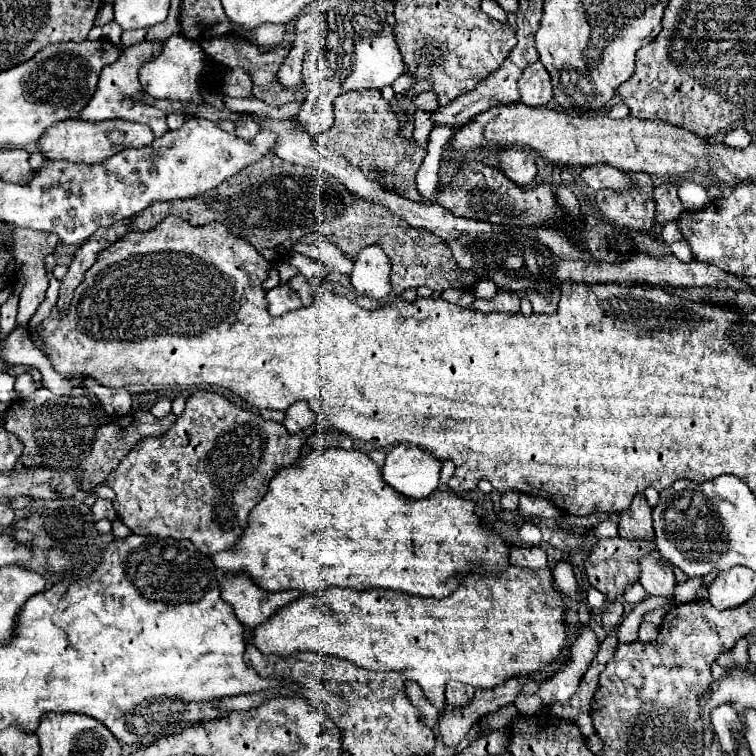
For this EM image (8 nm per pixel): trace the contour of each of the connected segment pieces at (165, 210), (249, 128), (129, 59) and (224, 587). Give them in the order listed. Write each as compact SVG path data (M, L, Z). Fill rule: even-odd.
M269 152L269 156L263 156L257 160L257 164L249 164L237 172L237 176L225 180L225 184L219 184L217 188L195 196L193 200L169 200L151 204L145 208L145 212L139 212L131 220L129 228L133 232L147 232L169 214L187 220L191 226L221 222L235 236L247 240L269 262L283 260L283 256L291 252L291 246L309 232L317 232L331 244L337 244L349 258L353 258L363 246L379 244L391 260L391 286L393 294L397 296L407 288L419 286L429 286L435 292L449 288L471 290L479 280L475 272L461 270L457 266L449 246L439 236L405 224L383 204L353 196L353 192L343 188L343 184L327 172L301 164L289 164L275 152Z
M243 116L235 128L235 136L243 138L243 140L253 140L253 136L259 132L259 124L249 118L249 116Z
M141 42L141 44L133 44L129 48L123 48L121 56L117 58L117 62L113 62L111 66L105 66L101 76L99 76L99 86L97 92L93 94L91 102L85 106L85 110L81 112L83 120L107 120L107 118L121 118L121 120L129 120L129 122L141 122L141 124L149 124L149 128L153 130L155 138L163 136L167 132L167 122L165 122L165 112L159 112L153 106L143 104L139 98L143 96L143 88L139 84L137 72L143 66L143 62L149 62L153 58L157 58L161 54L163 42Z
M225 572L219 588L221 598L233 606L237 620L247 628L263 624L281 606L303 596L299 590L265 592L249 580L247 572Z

